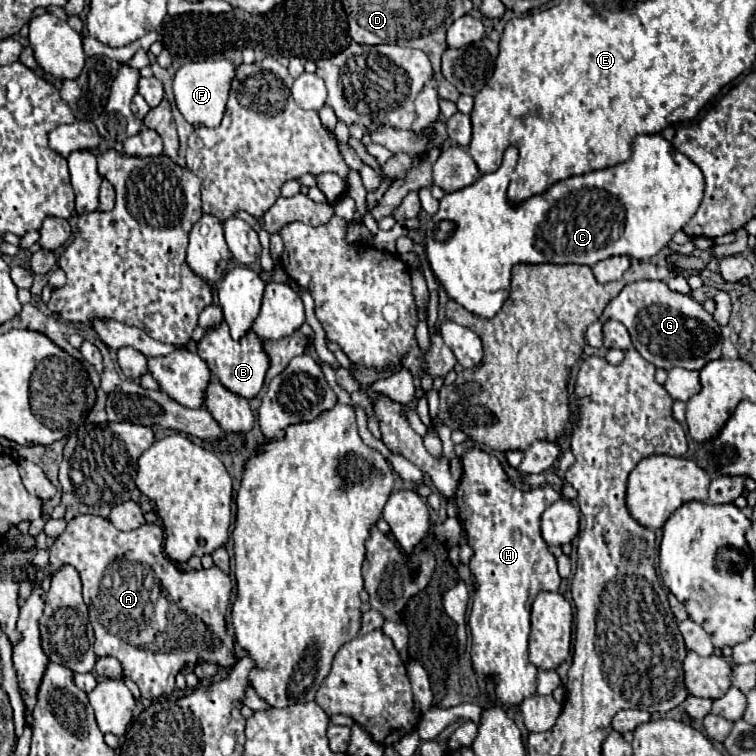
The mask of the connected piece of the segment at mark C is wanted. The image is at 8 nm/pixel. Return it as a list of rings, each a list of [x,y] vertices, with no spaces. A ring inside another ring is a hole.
[[[660,133],[638,135],[634,139],[634,151],[630,161],[558,181],[546,193],[530,197],[524,203],[512,207],[506,197],[506,189],[510,183],[510,173],[516,167],[516,159],[518,149],[508,147],[498,171],[482,175],[476,183],[464,189],[446,193],[440,199],[440,209],[432,215],[426,227],[426,259],[434,277],[444,287],[450,299],[480,317],[494,317],[502,309],[502,295],[510,295],[508,291],[512,267],[516,263],[594,265],[612,255],[626,255],[648,261],[672,241],[676,231],[680,231],[690,221],[690,217],[698,211],[704,195],[704,175],[700,167],[686,155],[676,151],[672,143],[666,141]],[[442,221],[452,223],[450,233],[442,233]]]

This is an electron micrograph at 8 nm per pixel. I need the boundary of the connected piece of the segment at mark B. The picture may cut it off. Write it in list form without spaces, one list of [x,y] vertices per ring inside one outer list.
[[[222,321],[220,325],[212,327],[206,331],[206,335],[200,339],[198,343],[198,355],[208,363],[212,375],[232,393],[252,399],[260,393],[262,385],[264,385],[264,375],[268,371],[270,359],[262,349],[262,339],[256,333],[248,333],[246,337],[242,337],[240,341],[234,341],[230,337],[230,331],[226,327],[226,323]]]

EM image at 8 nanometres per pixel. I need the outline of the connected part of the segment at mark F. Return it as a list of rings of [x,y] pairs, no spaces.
[[[228,59],[224,61],[198,61],[182,65],[174,77],[174,99],[176,107],[182,117],[190,125],[204,125],[204,127],[218,127],[222,115],[226,111],[226,99],[230,91],[230,81],[234,77],[236,65]]]

